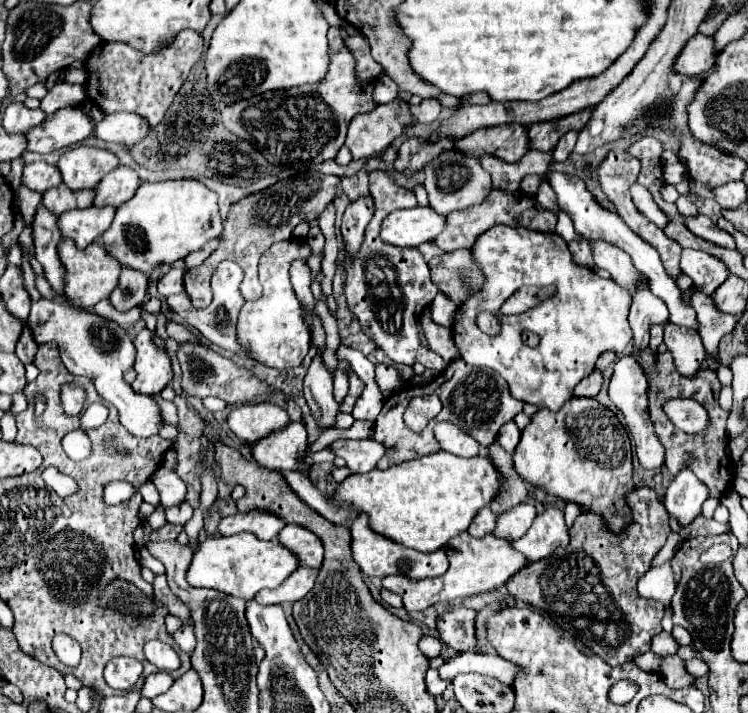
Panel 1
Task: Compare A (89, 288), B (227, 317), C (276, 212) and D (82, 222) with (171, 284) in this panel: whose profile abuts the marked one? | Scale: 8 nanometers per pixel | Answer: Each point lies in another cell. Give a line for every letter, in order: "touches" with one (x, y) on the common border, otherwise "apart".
A: apart
B: touches (175, 293)
C: touches (183, 280)
D: apart

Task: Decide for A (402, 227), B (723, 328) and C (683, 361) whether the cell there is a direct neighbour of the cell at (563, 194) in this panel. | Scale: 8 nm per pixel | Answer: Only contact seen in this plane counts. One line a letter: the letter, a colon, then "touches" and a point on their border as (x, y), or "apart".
A: apart
B: touches (694, 314)
C: touches (683, 326)

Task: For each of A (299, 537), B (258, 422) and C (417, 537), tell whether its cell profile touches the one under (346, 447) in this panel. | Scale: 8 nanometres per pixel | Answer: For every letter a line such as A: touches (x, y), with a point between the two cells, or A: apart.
A: apart
B: apart
C: touches (365, 472)

